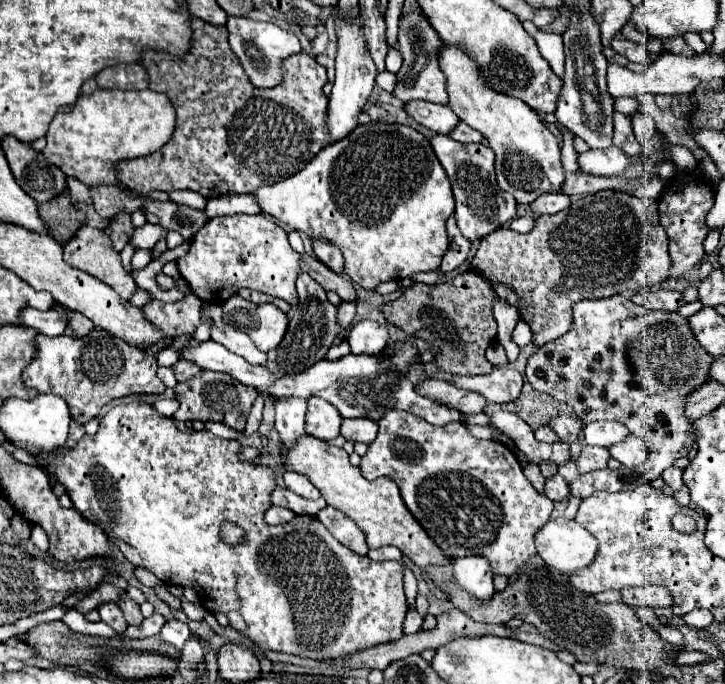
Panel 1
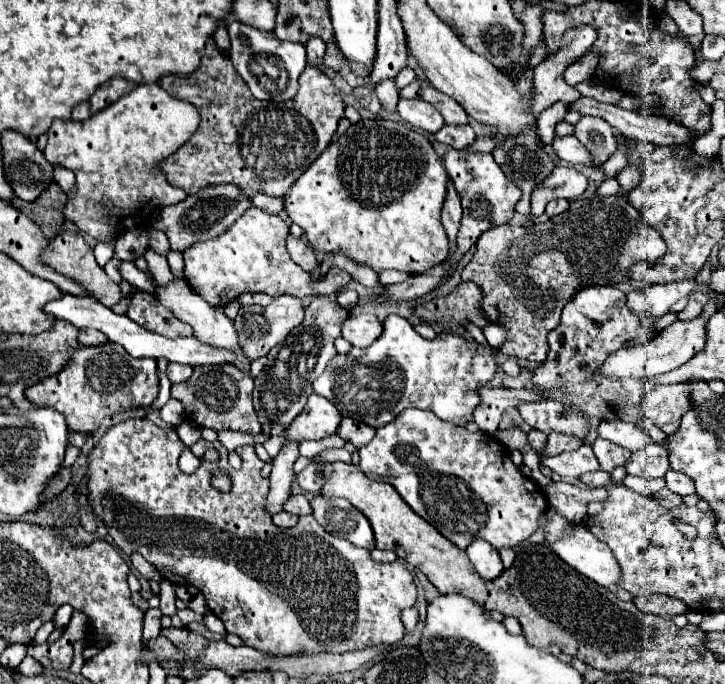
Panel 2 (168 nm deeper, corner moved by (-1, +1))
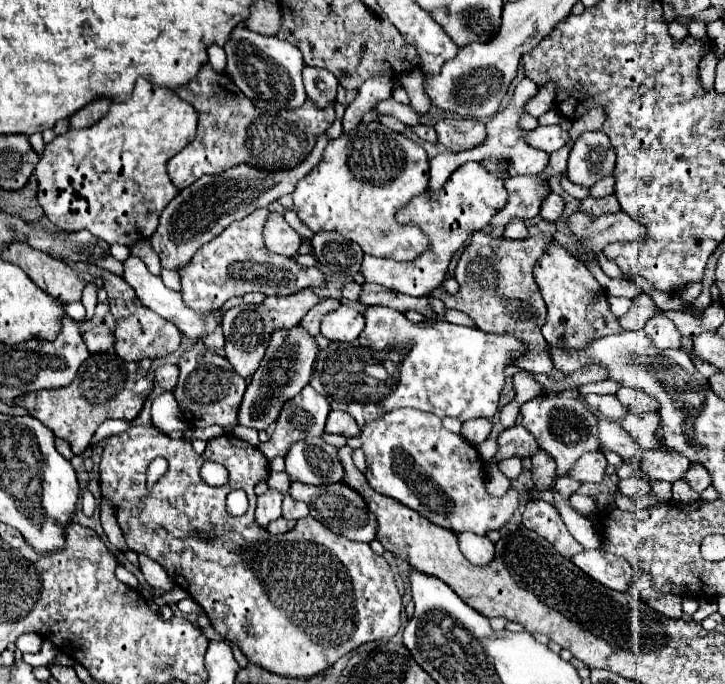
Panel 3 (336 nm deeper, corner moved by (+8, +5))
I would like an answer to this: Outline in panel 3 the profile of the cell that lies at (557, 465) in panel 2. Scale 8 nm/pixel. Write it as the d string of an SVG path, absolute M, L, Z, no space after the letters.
M592 451L582 455L582 459L578 459L576 469L572 471L572 479L580 481L580 483L600 483L606 475L606 457L602 451Z

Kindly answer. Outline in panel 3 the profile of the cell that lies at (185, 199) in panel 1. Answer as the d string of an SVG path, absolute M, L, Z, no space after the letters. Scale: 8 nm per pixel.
M138 79L132 97L124 103L112 101L108 115L104 115L98 125L84 131L68 131L66 135L54 137L54 141L44 147L42 159L36 165L38 203L44 215L62 231L90 229L90 233L110 245L120 243L130 249L136 241L150 239L158 227L160 213L178 195L166 165L170 157L180 153L194 139L196 123L198 113L190 103L182 101L170 89Z

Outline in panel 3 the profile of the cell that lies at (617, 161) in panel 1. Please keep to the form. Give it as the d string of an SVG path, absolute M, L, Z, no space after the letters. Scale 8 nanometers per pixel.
M538 125L534 131L528 131L524 139L534 149L542 149L546 153L554 153L554 151L558 151L560 147L564 147L568 143L568 133L562 131L560 125L550 125L550 127Z

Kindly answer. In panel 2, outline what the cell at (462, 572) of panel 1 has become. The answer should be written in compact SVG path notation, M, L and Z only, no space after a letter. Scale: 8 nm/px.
M475 539L475 543L467 547L467 555L483 581L493 581L503 573L503 563L499 559L499 553L487 541Z

